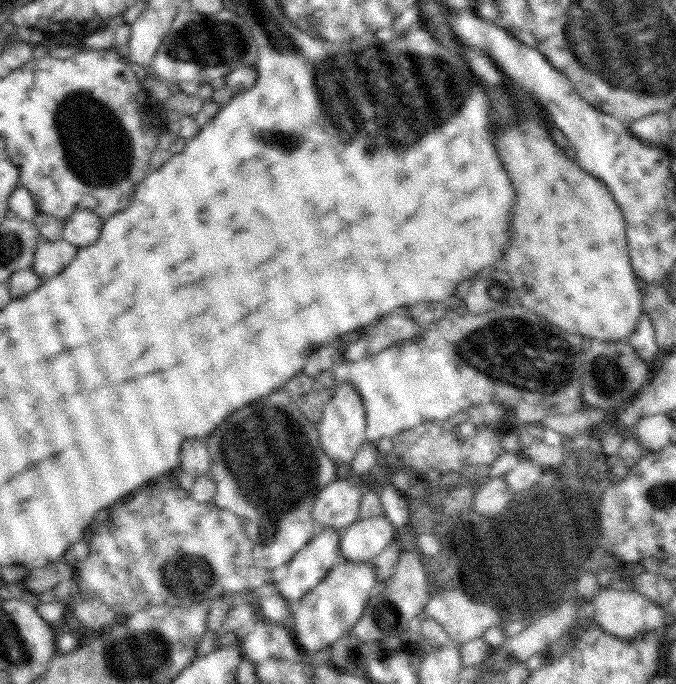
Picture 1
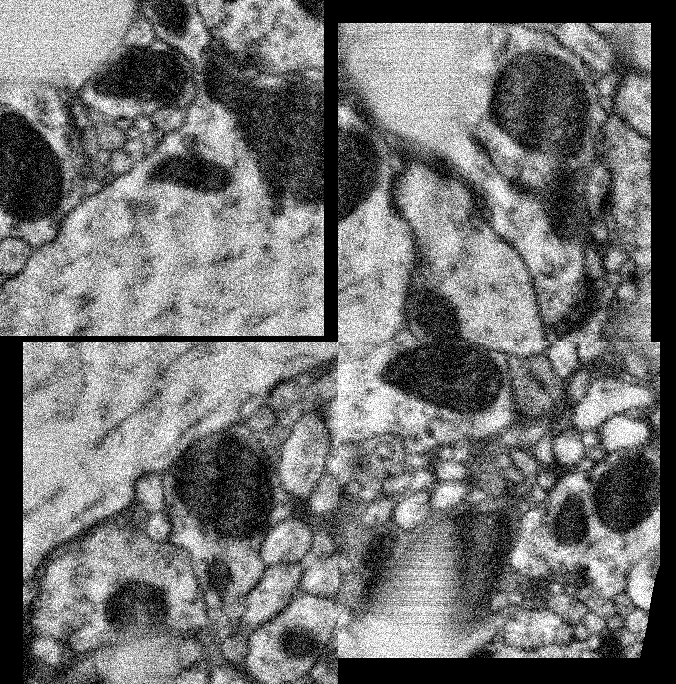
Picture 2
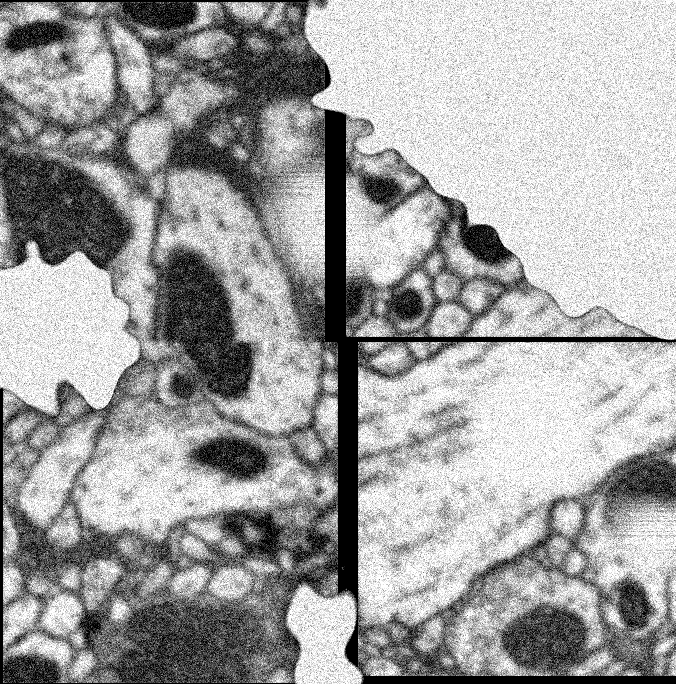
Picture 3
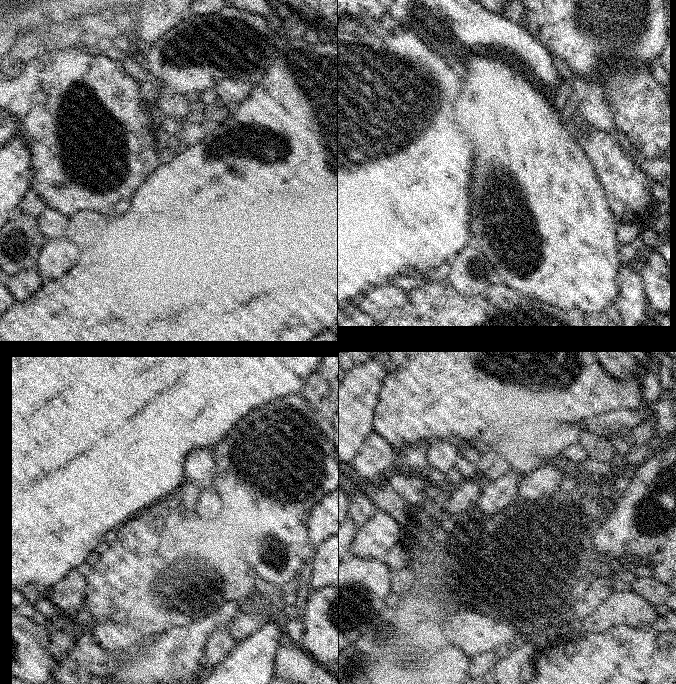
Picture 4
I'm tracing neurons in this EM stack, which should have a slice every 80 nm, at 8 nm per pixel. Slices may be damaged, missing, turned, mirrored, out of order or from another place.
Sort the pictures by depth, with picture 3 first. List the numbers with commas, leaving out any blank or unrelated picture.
3, 4, 2, 1

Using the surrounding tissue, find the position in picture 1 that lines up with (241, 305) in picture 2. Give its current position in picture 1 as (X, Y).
(315, 271)

